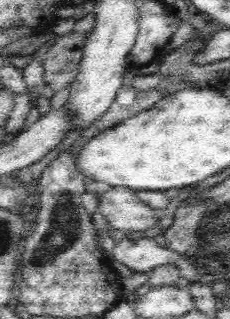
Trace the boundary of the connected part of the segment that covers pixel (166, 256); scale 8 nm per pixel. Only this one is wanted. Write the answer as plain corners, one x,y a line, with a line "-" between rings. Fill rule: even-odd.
137,238
137,240
123,239
121,242
117,242
113,255
116,260
123,266
127,266
130,270
137,273
151,273
157,266
165,264
177,265
179,267
179,275
181,278
187,278
187,280
202,280
205,284
212,284
207,282
207,278
201,278
195,266
189,262
189,258
182,256
181,254
171,251
168,247
161,247
157,242
151,238

